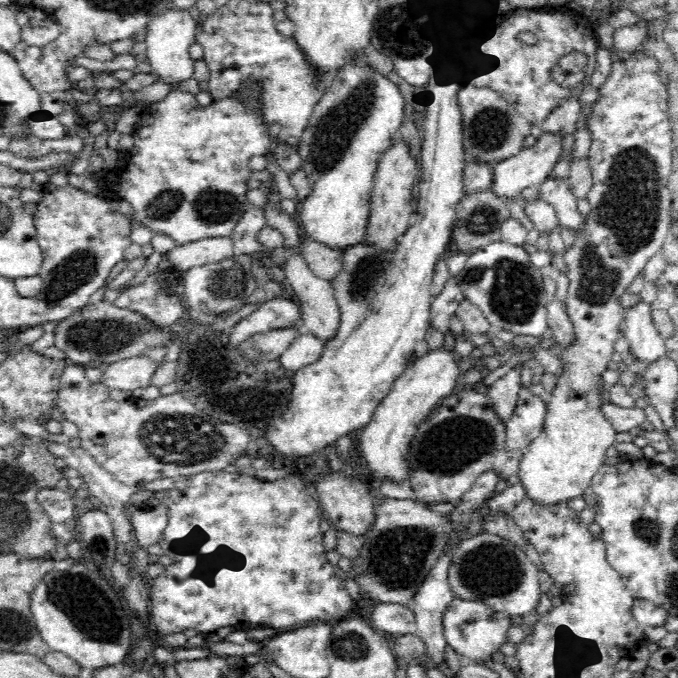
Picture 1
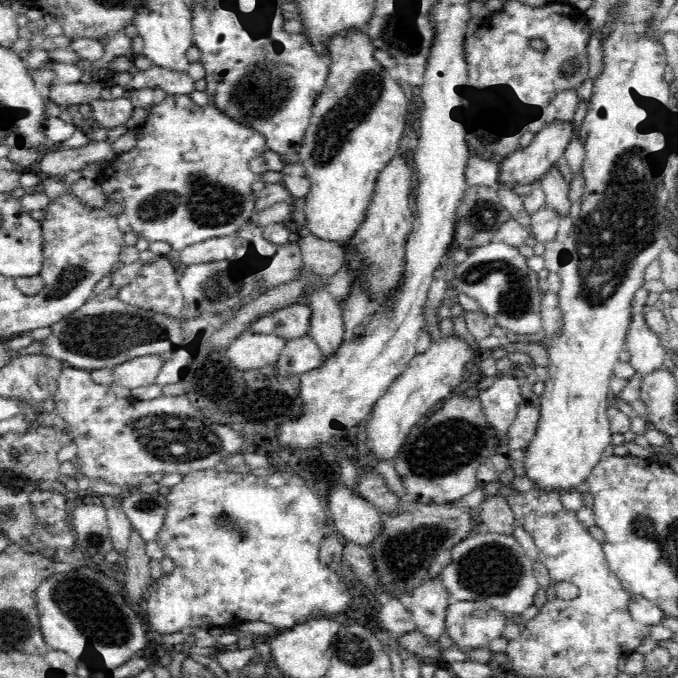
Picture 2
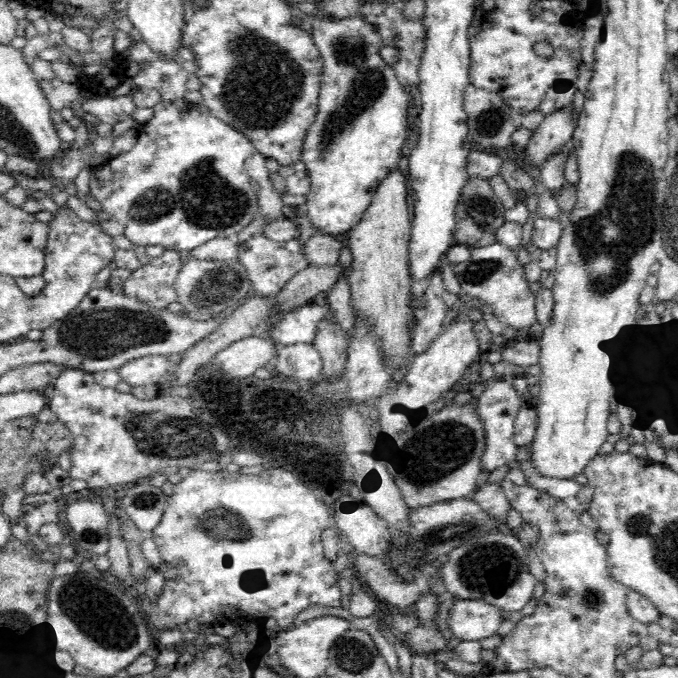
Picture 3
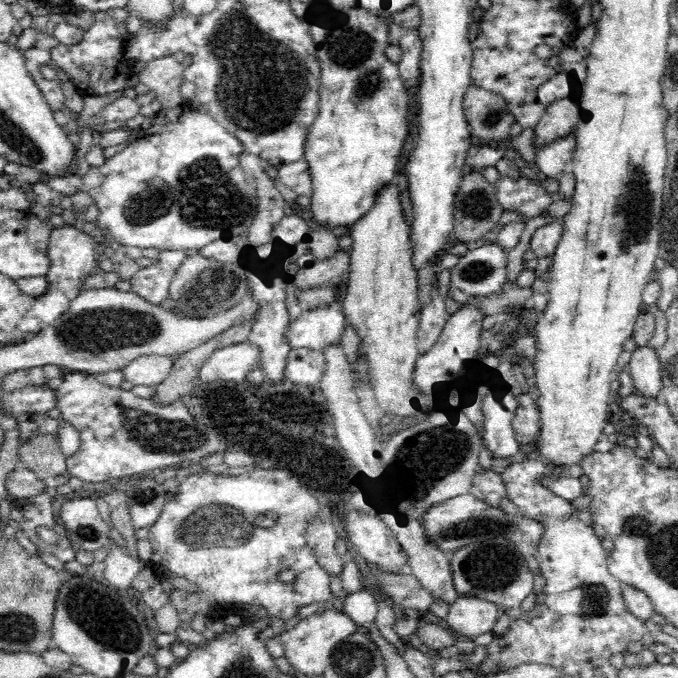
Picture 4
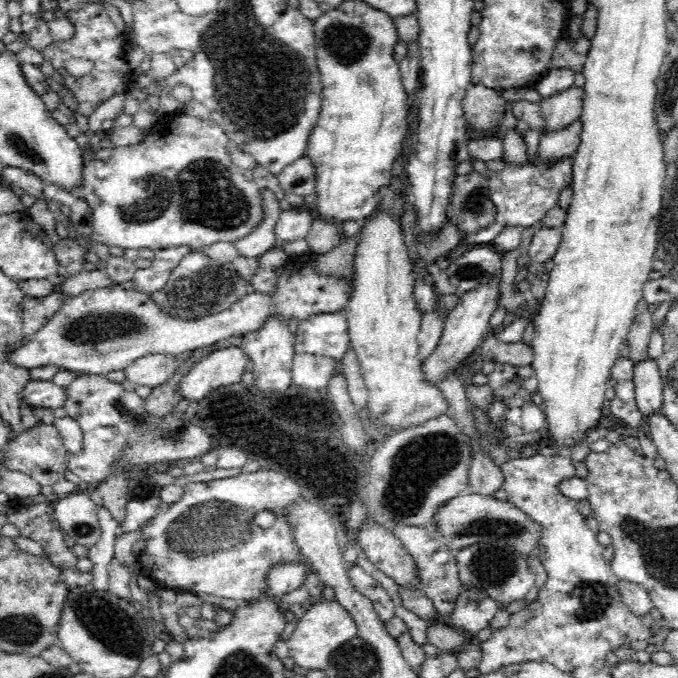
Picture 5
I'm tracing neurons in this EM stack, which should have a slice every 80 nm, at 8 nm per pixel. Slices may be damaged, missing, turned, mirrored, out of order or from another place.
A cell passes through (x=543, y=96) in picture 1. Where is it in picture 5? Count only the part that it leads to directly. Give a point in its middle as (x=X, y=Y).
(x=522, y=22)

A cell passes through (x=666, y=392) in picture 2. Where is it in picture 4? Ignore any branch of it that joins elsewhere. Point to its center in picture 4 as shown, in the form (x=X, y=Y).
(x=653, y=413)

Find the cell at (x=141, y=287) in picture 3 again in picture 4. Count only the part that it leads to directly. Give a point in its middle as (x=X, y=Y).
(x=154, y=283)

